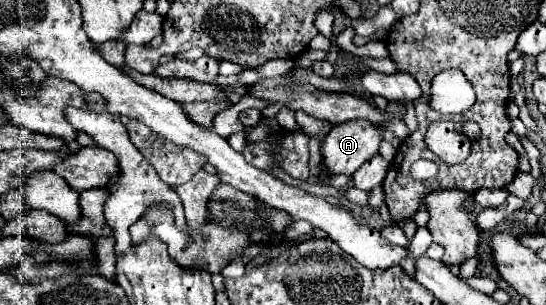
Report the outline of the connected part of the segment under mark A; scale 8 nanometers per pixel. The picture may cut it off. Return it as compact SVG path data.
M348 121L332 125L326 133L320 153L322 165L332 175L354 175L368 157L378 153L382 133L368 121Z

